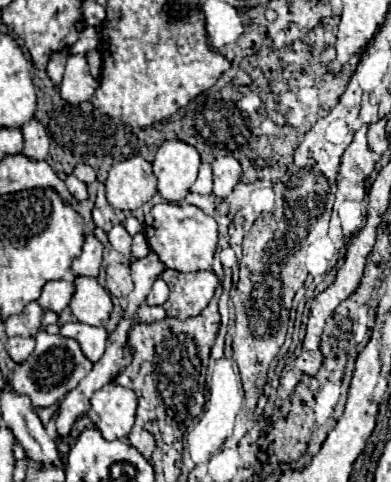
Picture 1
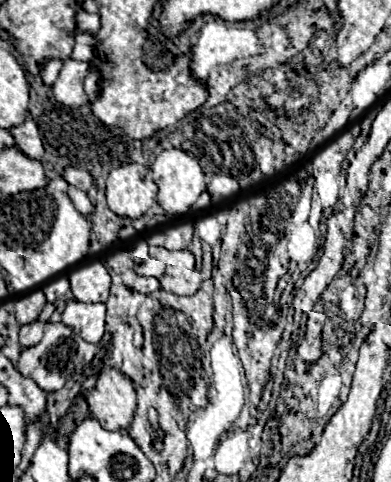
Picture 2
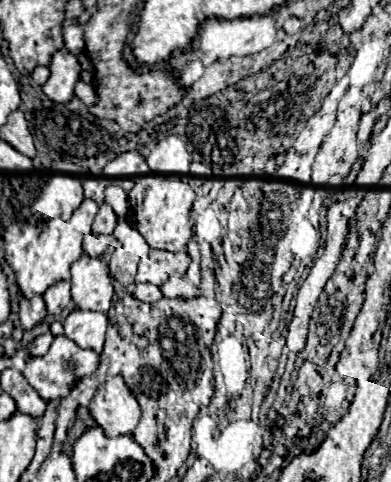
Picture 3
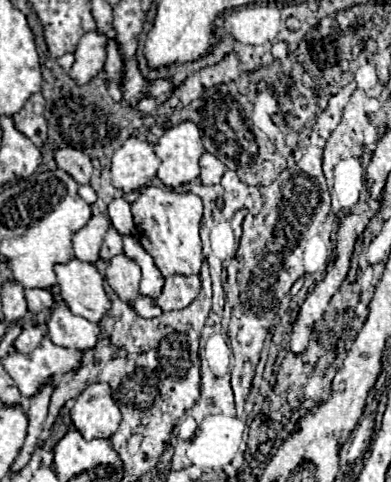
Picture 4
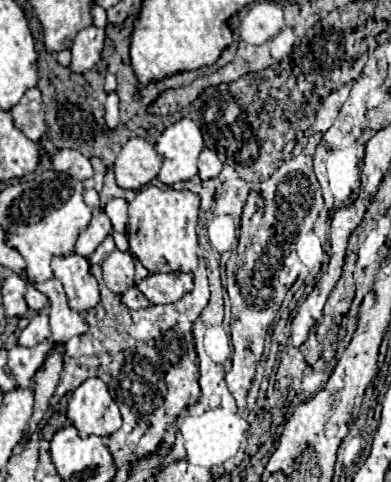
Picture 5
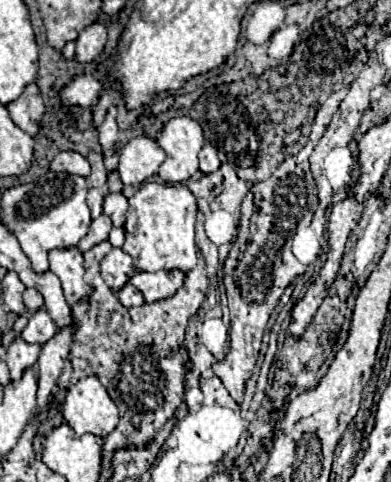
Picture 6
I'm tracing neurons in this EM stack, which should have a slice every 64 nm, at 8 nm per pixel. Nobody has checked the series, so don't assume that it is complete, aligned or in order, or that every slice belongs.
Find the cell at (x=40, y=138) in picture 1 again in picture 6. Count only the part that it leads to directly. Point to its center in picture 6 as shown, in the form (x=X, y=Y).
(x=27, y=112)

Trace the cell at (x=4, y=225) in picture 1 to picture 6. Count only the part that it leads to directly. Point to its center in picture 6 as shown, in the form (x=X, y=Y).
(x=45, y=215)

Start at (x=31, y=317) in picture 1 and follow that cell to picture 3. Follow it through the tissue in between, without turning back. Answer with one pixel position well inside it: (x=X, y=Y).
(x=32, y=311)

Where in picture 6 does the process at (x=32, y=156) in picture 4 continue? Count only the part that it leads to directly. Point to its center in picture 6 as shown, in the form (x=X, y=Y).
(x=14, y=150)

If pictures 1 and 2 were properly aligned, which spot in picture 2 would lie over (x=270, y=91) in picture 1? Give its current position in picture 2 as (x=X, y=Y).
(x=267, y=110)

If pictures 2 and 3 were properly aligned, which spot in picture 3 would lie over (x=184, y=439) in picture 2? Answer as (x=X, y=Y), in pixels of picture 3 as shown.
(x=190, y=440)

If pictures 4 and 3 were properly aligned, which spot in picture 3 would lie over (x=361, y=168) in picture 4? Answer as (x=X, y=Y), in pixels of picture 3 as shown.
(x=346, y=173)

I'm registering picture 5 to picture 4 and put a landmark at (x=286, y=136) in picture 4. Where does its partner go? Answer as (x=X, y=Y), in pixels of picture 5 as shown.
(x=285, y=133)

